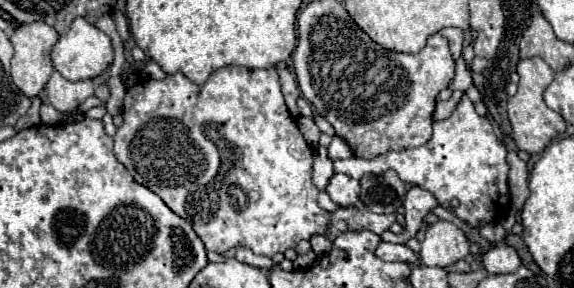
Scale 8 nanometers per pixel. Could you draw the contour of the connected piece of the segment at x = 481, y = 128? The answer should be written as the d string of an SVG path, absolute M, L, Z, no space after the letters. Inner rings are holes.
M462 99L448 119L434 121L432 137L422 147L388 151L374 159L360 159L354 155L350 159L334 161L334 171L346 173L354 179L362 179L366 173L382 175L388 169L394 169L404 183L428 189L436 197L438 205L456 213L456 217L470 227L500 221L510 207L510 167L506 163L506 147L498 143L488 119L474 111L470 99ZM452 199L460 201L458 207L450 205Z

